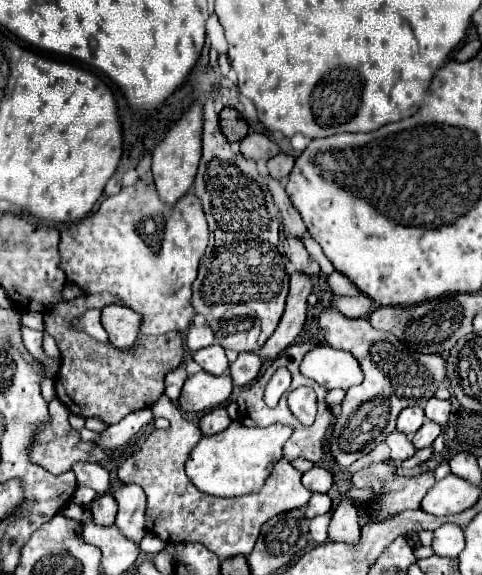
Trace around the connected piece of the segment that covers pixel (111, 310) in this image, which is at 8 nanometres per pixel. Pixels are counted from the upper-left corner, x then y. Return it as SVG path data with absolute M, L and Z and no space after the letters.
M117 304L105 306L101 310L101 322L109 334L109 342L115 348L127 352L139 344L143 316L137 314L135 310L127 306L117 306Z

